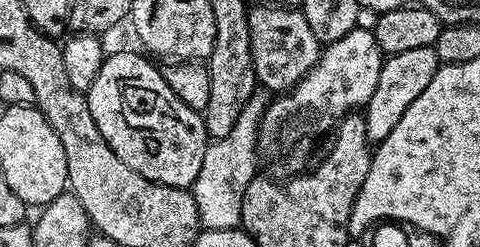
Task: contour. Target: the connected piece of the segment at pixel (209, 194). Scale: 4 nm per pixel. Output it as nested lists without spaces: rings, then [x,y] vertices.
[[[254,91],[247,106],[243,106],[243,114],[239,114],[235,130],[231,130],[231,134],[227,134],[221,140],[213,140],[209,149],[203,154],[203,166],[199,170],[199,178],[195,178],[191,189],[195,206],[201,215],[202,229],[227,230],[240,225],[243,194],[247,194],[247,186],[255,178],[256,172],[253,171],[259,168],[257,127],[261,124],[269,102],[270,97],[264,91]]]

